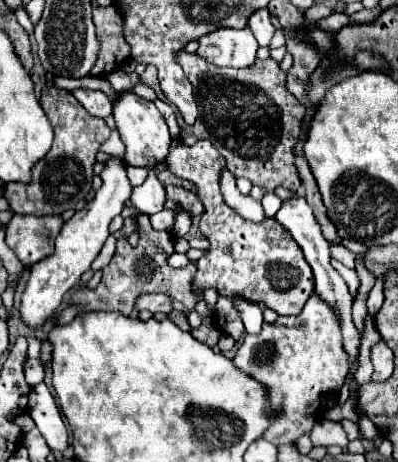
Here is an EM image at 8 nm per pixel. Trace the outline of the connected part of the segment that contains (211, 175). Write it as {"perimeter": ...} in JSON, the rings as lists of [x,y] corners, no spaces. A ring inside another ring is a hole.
{"perimeter":[[[174,139],[171,143],[171,153],[167,157],[167,163],[169,163],[169,169],[173,175],[183,177],[197,187],[197,195],[205,207],[205,213],[201,215],[199,229],[207,237],[209,249],[197,261],[197,275],[195,275],[193,283],[199,289],[217,289],[217,293],[227,299],[245,299],[251,303],[265,303],[265,307],[277,311],[279,315],[299,315],[305,301],[313,293],[313,273],[303,257],[303,251],[299,249],[299,245],[295,245],[295,239],[287,233],[287,229],[283,229],[283,225],[279,225],[273,217],[263,223],[253,223],[253,221],[239,217],[239,213],[235,213],[223,201],[223,195],[219,189],[219,179],[221,179],[221,169],[225,167],[225,161],[223,161],[223,155],[211,145],[211,141],[197,141],[195,145],[189,147],[189,145],[181,143],[179,139]]]}

